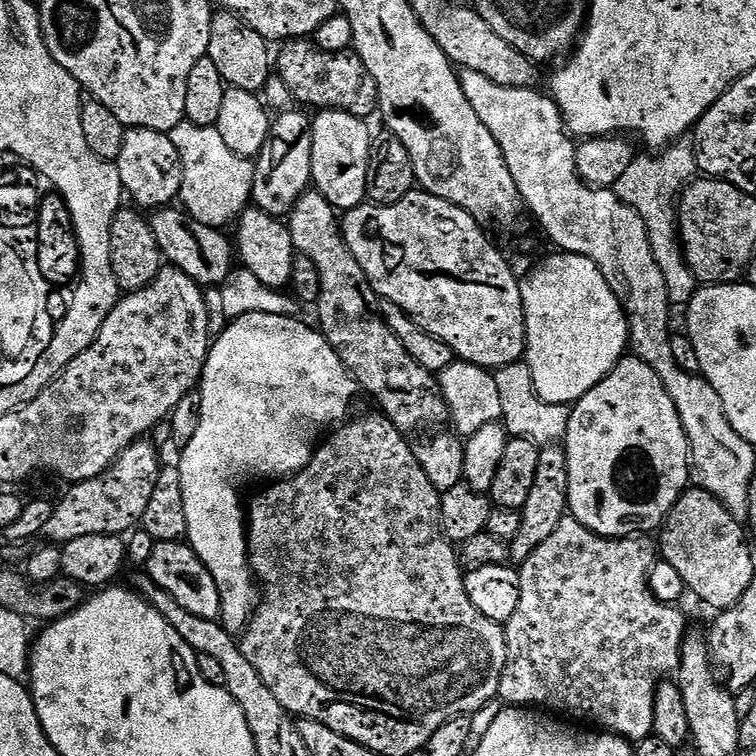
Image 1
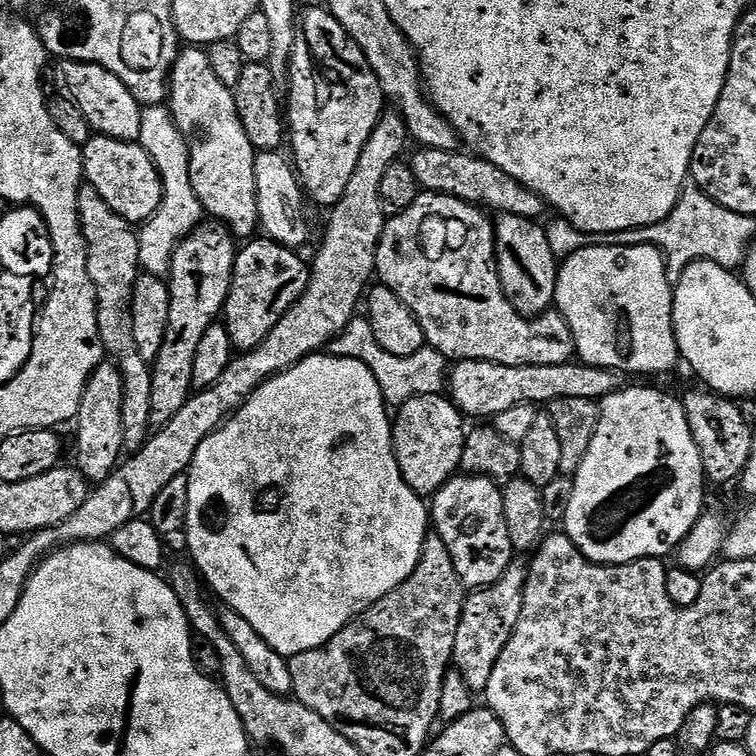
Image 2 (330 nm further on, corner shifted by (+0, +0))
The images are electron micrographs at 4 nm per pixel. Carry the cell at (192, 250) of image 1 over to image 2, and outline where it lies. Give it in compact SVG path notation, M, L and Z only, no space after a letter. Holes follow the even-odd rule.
M96 134L83 145L82 159L83 179L94 190L98 190L98 194L106 202L106 206L114 210L114 214L120 215L130 225L143 225L159 210L164 201L164 183L152 156L139 143L127 144Z

